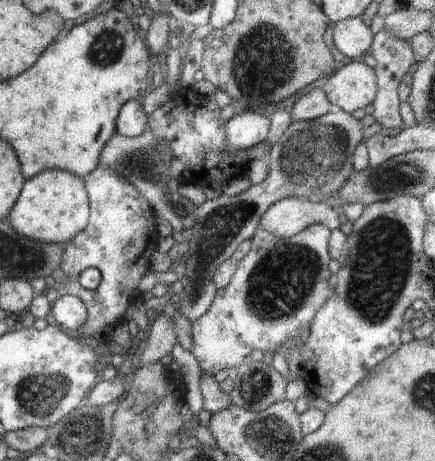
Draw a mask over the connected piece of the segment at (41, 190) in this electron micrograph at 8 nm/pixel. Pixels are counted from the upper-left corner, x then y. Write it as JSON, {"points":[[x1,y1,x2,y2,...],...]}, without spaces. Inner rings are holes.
{"points":[[62,169,42,171,24,183,19,202,7,217,12,228,36,242,65,246,75,239,90,222,90,197,86,196,84,180]]}

